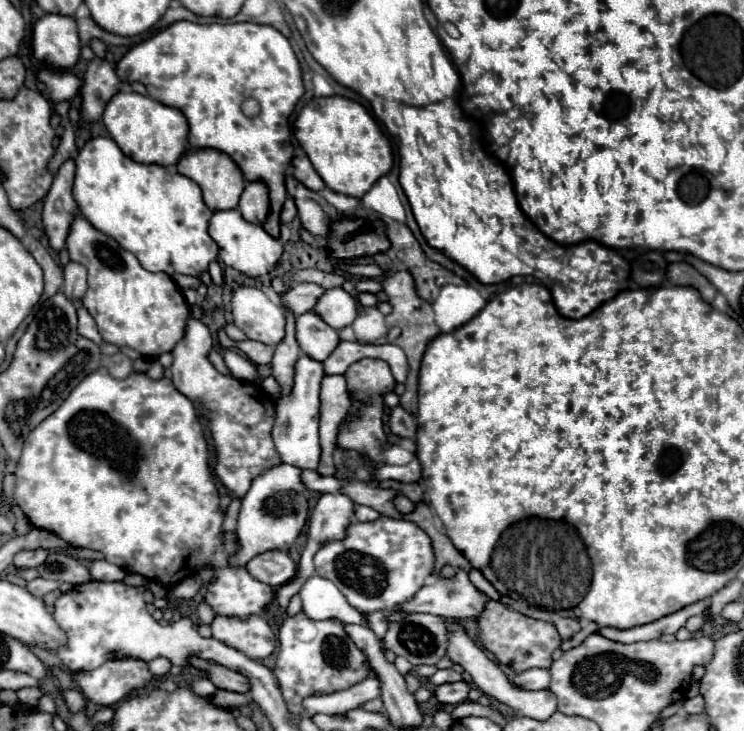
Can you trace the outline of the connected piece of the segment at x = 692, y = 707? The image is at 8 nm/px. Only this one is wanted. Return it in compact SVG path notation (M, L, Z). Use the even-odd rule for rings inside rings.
M697 695L697 697L693 697L693 699L685 699L683 709L685 709L687 713L691 713L691 715L695 715L695 713L703 713L703 709L705 709L705 701L703 701L701 695Z

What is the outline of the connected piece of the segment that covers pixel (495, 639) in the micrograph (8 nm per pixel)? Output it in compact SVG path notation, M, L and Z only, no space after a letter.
M489 599L483 607L483 613L477 617L477 629L479 629L479 641L487 651L491 651L499 663L509 665L515 673L533 669L533 667L551 667L551 655L561 645L561 637L553 623L539 621L533 617L527 617L499 601Z

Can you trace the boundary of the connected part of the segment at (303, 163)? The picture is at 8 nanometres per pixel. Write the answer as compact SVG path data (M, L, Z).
M307 155L293 157L293 161L291 161L291 173L293 173L295 179L299 179L311 191L321 191L325 187L325 181L319 177L319 173L315 171L315 167L311 165L311 161L309 161Z

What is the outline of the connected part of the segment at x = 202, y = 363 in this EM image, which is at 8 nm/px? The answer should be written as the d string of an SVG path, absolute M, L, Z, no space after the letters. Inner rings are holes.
M189 319L187 335L173 349L173 385L191 401L199 401L201 415L209 419L209 429L215 443L217 465L213 471L217 479L241 499L251 487L251 481L263 473L263 469L271 469L281 463L271 439L271 427L275 423L275 401L261 385L249 381L245 383L219 373L207 359L211 347L213 337L209 329L201 321Z

